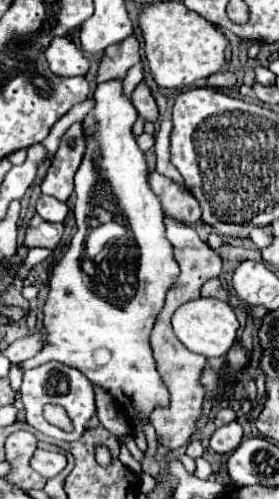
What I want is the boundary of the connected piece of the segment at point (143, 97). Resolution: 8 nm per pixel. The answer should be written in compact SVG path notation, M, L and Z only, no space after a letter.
M141 82L141 84L135 88L135 92L133 92L133 96L131 96L131 102L133 102L133 106L137 108L137 112L139 112L141 118L145 118L145 120L149 120L149 122L157 122L157 118L159 118L159 108L157 108L155 98L151 96L151 88L149 88L145 82Z

